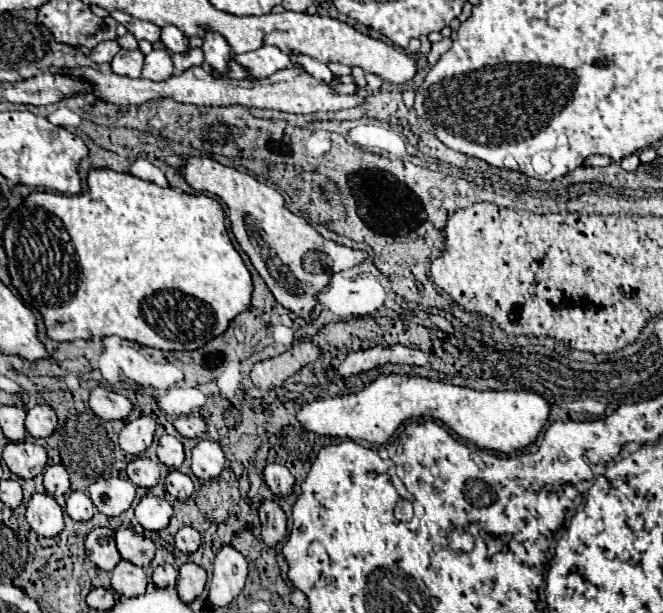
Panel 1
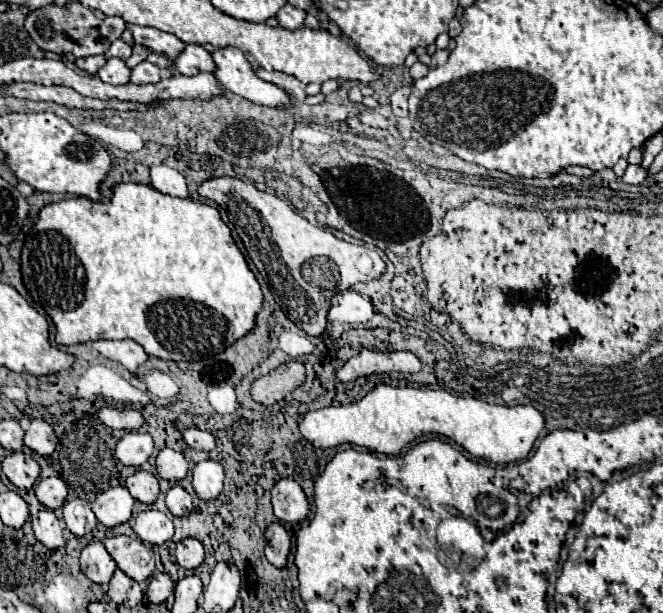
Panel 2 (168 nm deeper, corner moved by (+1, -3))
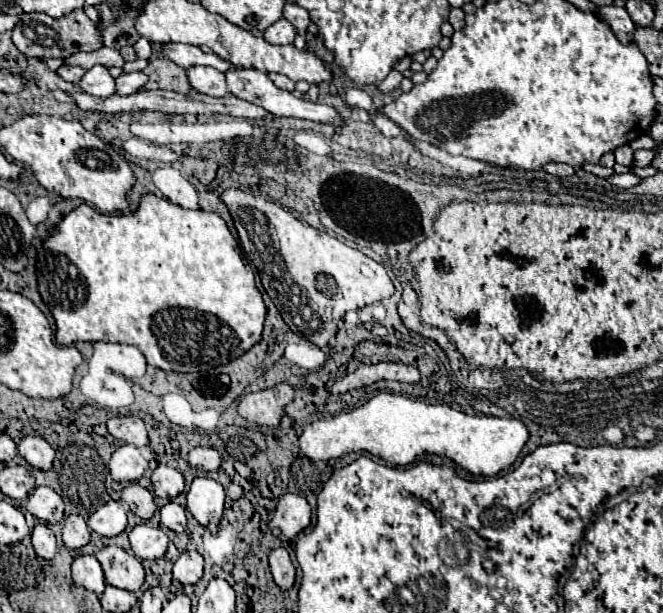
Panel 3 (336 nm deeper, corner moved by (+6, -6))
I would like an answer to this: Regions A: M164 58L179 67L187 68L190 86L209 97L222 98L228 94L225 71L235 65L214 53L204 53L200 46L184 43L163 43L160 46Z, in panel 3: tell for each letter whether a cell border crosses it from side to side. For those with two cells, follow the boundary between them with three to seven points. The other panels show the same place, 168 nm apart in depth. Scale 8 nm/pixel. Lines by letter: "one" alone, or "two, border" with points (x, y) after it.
A: two, border (187, 68), (193, 65), (204, 64), (213, 66), (223, 73)

